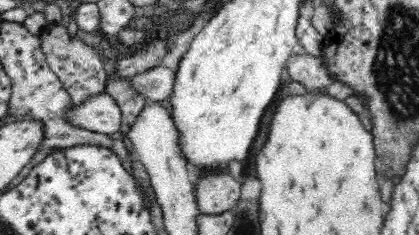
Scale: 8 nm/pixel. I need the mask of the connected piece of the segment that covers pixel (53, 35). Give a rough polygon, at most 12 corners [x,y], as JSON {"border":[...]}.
{"border":[[47,24],[39,34],[49,67],[74,106],[106,93],[101,53]]}

